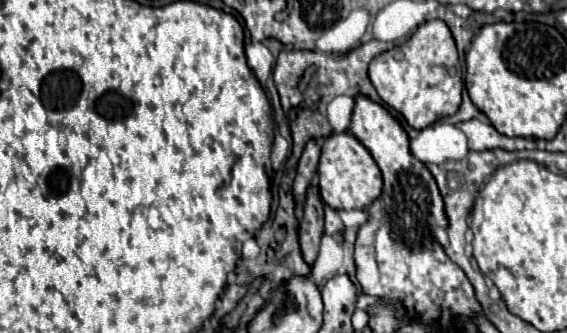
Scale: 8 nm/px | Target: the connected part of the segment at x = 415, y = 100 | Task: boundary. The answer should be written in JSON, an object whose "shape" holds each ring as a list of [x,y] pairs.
{"shape":[[[427,20],[401,46],[395,46],[371,60],[369,78],[385,104],[401,112],[411,128],[425,128],[443,116],[457,112],[463,90],[463,68],[455,40],[443,20]]]}

